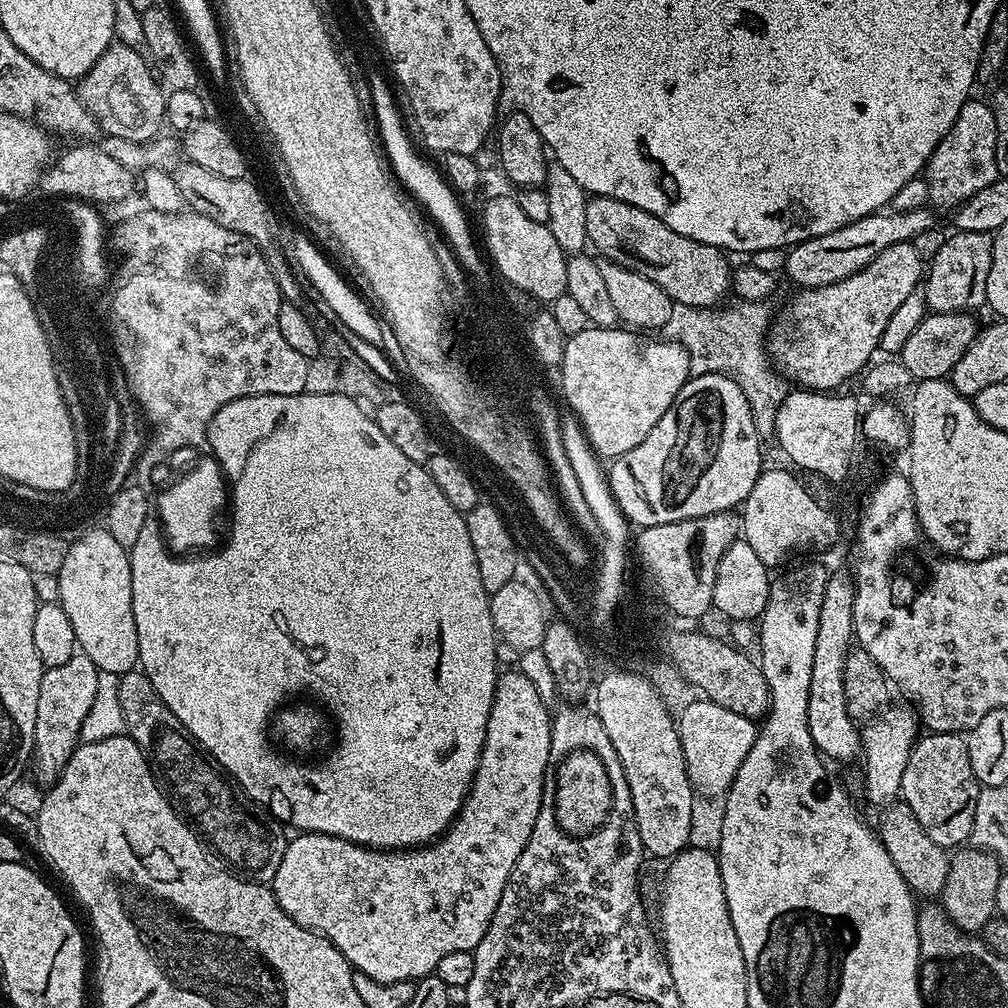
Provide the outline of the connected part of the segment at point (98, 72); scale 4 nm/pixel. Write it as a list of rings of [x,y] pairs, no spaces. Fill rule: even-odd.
[[[114,42],[105,50],[96,65],[80,77],[78,95],[82,106],[86,106],[88,113],[103,131],[105,128],[108,136],[130,138],[130,142],[145,144],[161,135],[165,127],[166,92],[154,75],[149,61],[141,53],[140,57],[131,48],[131,43],[128,44]]]

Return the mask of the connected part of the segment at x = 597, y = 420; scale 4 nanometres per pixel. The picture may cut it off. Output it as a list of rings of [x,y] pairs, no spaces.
[[[589,326],[564,341],[564,360],[558,366],[560,384],[564,387],[564,400],[567,407],[580,420],[586,438],[597,457],[615,458],[634,450],[638,442],[658,426],[658,418],[670,410],[674,398],[684,385],[686,374],[690,373],[690,358],[684,347],[673,340],[657,338],[647,340],[647,335],[624,326],[597,328]]]

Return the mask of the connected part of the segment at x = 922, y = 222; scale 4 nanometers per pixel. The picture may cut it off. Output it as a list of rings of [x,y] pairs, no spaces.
[[[927,207],[915,208],[909,212],[881,210],[873,212],[866,218],[858,218],[858,222],[850,222],[830,234],[822,234],[818,238],[801,240],[799,244],[787,249],[784,268],[788,276],[797,285],[797,289],[821,288],[834,282],[842,282],[842,278],[850,278],[858,270],[862,270],[882,250],[890,246],[912,242],[916,235],[934,227],[933,213]]]

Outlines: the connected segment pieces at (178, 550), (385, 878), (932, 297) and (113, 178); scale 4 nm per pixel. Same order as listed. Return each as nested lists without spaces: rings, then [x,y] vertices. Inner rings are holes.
[[[210,456],[199,459],[193,468],[183,473],[162,494],[158,518],[169,549],[176,554],[200,552],[213,544],[216,538],[216,516],[228,500],[228,484],[220,464]]]
[[[501,671],[496,682],[496,693],[490,710],[490,722],[486,726],[486,738],[482,746],[480,761],[476,767],[476,777],[472,780],[472,788],[465,796],[464,805],[460,808],[455,820],[452,821],[451,828],[439,840],[433,840],[431,844],[425,844],[419,848],[385,850],[367,848],[337,836],[327,836],[317,832],[300,832],[289,839],[286,854],[282,858],[282,863],[278,865],[278,874],[274,874],[274,878],[270,882],[272,893],[276,895],[276,900],[282,906],[282,910],[287,916],[294,918],[294,922],[298,922],[298,926],[308,928],[312,932],[317,932],[319,936],[326,937],[348,960],[355,971],[374,978],[374,982],[382,982],[383,984],[393,984],[403,980],[417,982],[425,976],[433,975],[438,962],[442,962],[442,958],[446,958],[446,954],[472,952],[478,946],[478,942],[482,942],[482,938],[494,918],[494,910],[498,910],[498,898],[502,898],[502,890],[506,890],[506,882],[510,878],[522,850],[526,850],[526,842],[530,842],[534,822],[538,818],[538,812],[544,802],[546,787],[544,775],[548,772],[548,764],[550,765],[551,760],[552,716],[550,708],[548,712],[543,698],[540,697],[539,690],[536,689],[535,682],[530,677],[523,676],[520,672]]]
[[[987,232],[949,235],[926,268],[922,291],[932,312],[972,312],[986,304],[986,274],[990,274],[992,236]]]
[[[84,142],[81,148],[68,148],[64,153],[53,159],[45,168],[38,185],[39,191],[49,192],[52,198],[71,198],[91,202],[96,206],[102,204],[116,204],[124,200],[132,192],[134,174],[122,166],[122,162],[114,162],[110,154],[106,154],[103,147],[91,148],[91,143]]]

